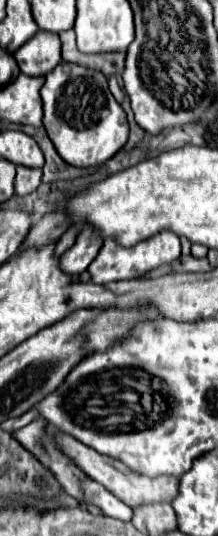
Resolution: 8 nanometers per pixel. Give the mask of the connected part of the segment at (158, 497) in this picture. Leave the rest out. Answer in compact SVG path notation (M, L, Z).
M56 432L54 436L56 436L58 446L64 450L64 454L68 454L76 462L76 466L80 466L92 480L100 482L106 490L110 490L118 500L122 500L130 508L138 508L138 506L144 506L144 504L156 504L156 502L168 502L170 504L178 494L178 480L174 476L150 478L146 474L138 474L138 472L130 470L122 462L116 462L116 458L110 458L110 456L104 456L104 454L96 452L94 448L78 442L72 436L66 436L62 432Z

